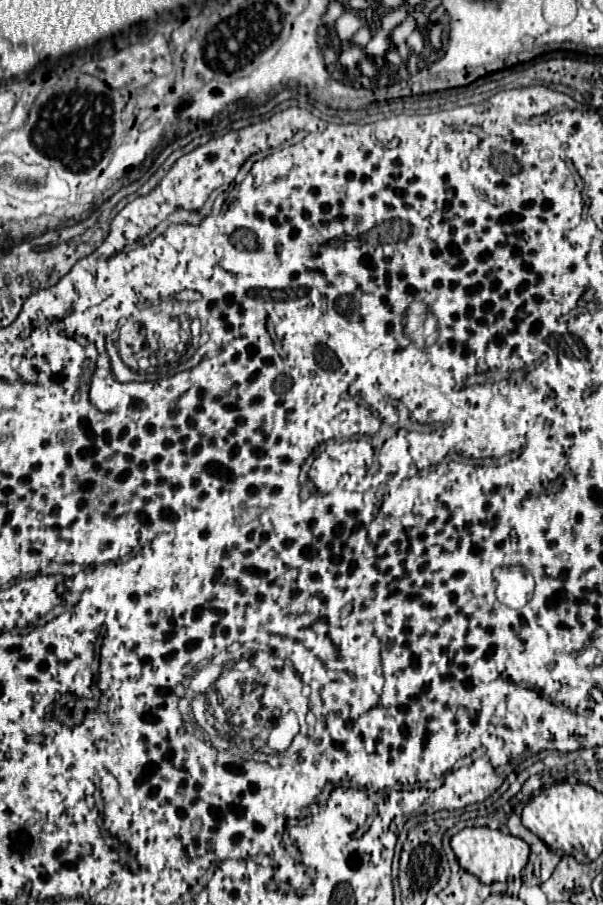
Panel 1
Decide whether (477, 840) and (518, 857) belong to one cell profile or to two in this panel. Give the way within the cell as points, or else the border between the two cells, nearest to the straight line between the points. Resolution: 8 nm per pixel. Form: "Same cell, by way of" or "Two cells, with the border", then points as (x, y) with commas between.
Same cell, by way of (497, 856)

